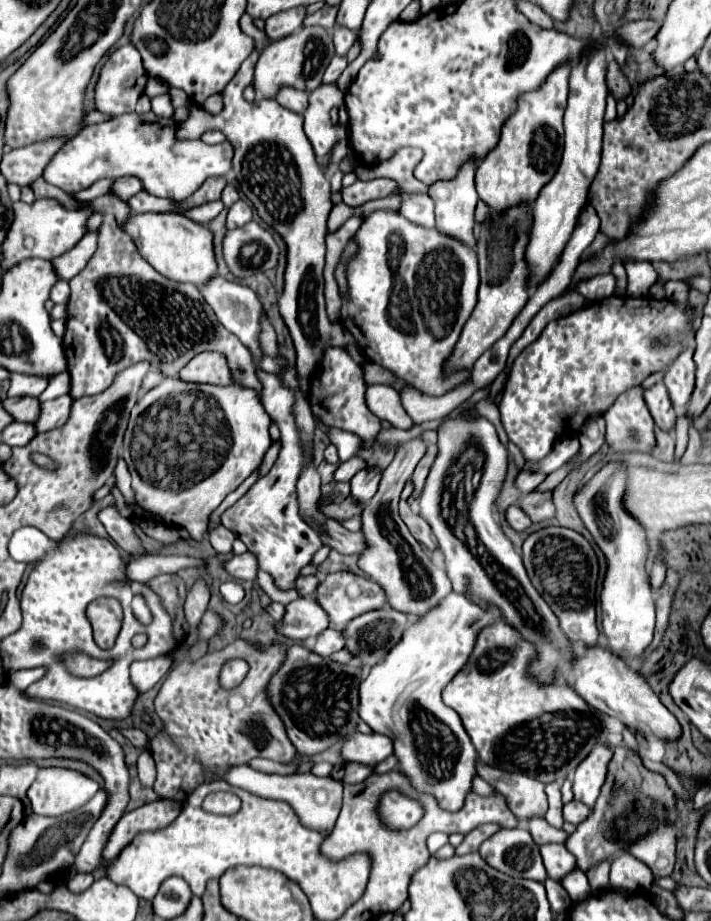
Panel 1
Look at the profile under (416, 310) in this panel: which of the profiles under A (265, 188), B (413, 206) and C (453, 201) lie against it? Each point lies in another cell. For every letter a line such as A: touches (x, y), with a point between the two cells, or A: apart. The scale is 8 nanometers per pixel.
A: touches (348, 331)
B: touches (415, 223)
C: touches (454, 240)

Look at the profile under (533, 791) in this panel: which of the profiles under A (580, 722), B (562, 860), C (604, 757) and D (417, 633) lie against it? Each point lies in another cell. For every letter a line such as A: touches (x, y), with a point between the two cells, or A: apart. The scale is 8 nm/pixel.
A: touches (511, 771)
B: apart
C: apart
D: touches (475, 766)

